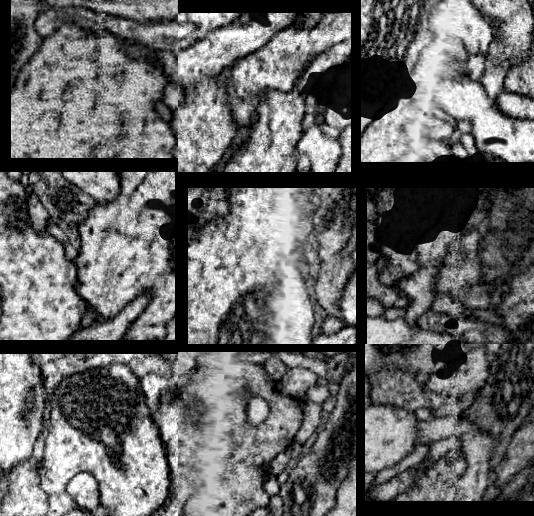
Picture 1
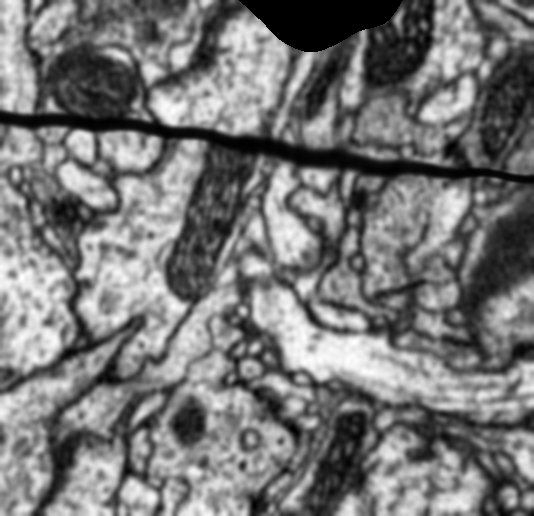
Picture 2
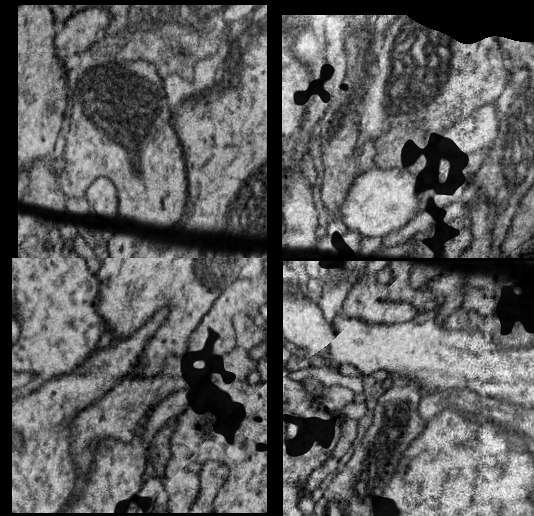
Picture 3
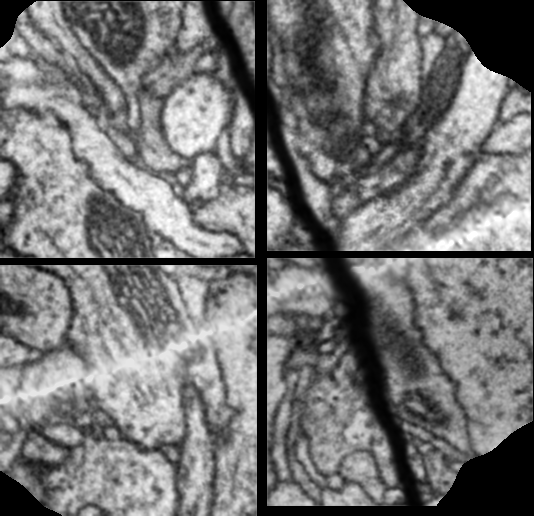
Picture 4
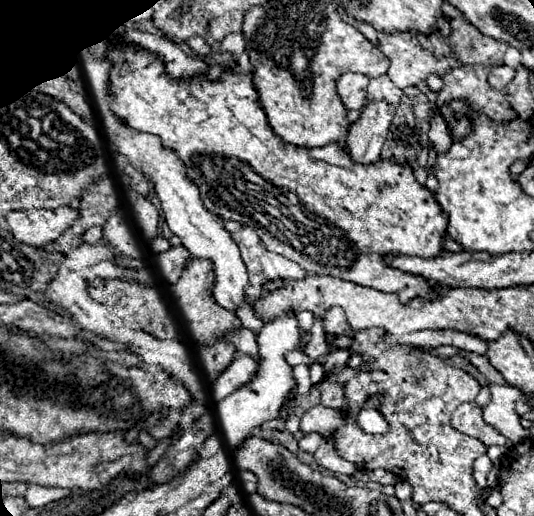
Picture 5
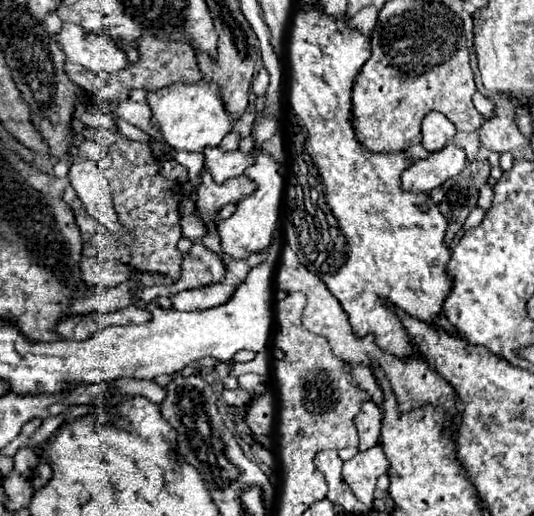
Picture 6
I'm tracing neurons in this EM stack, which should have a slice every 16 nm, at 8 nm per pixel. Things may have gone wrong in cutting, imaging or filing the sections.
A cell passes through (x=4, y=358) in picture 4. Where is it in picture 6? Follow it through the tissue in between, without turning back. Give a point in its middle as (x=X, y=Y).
(x=437, y=131)

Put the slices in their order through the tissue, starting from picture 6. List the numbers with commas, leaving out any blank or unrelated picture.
6, 2, 3, 1, 5, 4

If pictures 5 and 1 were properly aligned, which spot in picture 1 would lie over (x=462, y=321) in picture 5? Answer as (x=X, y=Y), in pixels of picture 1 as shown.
(x=303, y=57)

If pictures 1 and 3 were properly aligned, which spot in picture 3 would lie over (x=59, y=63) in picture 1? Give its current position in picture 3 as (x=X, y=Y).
(x=441, y=450)

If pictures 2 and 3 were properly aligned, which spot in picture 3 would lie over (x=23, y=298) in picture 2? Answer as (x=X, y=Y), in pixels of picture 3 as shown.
(x=45, y=301)

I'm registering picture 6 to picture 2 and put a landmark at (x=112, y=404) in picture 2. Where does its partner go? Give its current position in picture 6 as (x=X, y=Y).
(x=402, y=379)

